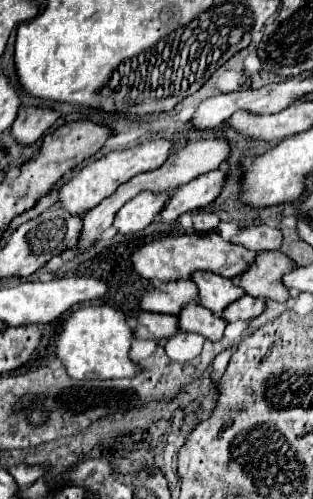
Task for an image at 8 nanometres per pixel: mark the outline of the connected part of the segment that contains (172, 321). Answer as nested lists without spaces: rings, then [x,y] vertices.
[[[142,311],[138,315],[138,327],[134,331],[136,339],[168,339],[176,335],[178,329],[178,315],[160,315],[160,313],[148,313]]]

